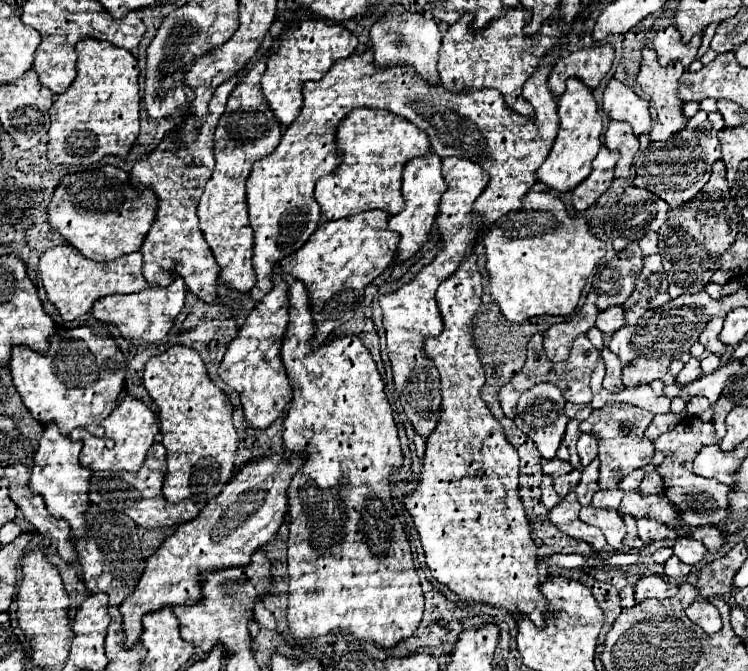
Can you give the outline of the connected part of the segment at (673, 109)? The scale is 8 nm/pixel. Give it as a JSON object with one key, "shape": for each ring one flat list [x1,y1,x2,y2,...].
{"shape":[[648,47,642,49,642,65,640,65,640,73,638,73,638,79,636,79,636,81,638,81,638,85,642,87,642,91,650,97,650,101,652,101,654,107,656,107,658,121,656,121,656,125,650,129,650,139,652,139,652,141,666,141,666,139,670,139,670,137,672,137,676,131,680,131,680,129,684,127,684,123,686,123,686,117,684,117,684,113,682,113,682,101,680,101,678,95,676,95,678,81,680,81,682,73,684,73,684,67,682,67,678,61,668,63,666,67,662,67,662,65,658,63,658,59,656,59,656,51,654,51,654,49,648,49]]}

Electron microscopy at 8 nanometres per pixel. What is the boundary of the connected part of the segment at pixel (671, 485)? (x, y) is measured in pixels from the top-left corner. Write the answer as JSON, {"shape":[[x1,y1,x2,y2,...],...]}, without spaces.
{"shape":[[686,417,676,429,660,435,654,441,654,447,664,453,664,463,656,467,656,471,664,479,664,495,668,495,668,499,672,499,676,507,680,507,680,523,684,525,720,527,720,523,724,523,724,511,728,511,728,495,732,489,728,485,722,485,716,479,704,479,692,473,692,453,698,453,700,447,717,443,714,425,704,423,698,417]]}

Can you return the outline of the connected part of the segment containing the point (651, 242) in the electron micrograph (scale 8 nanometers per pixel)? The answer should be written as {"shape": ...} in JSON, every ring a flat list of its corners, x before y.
{"shape":[[648,233,640,239,640,247,642,247,642,255,648,257,652,253,658,253,658,241,656,241,656,233]]}

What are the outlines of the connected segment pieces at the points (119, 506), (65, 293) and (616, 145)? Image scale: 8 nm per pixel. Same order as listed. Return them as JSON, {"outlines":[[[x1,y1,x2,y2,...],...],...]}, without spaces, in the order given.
{"outlines":[[[156,443,146,457,146,463,138,473,128,471,98,471,90,479,90,501,104,509,124,511,134,519,136,525,146,529,162,529,180,525,184,521,192,521,198,517,200,509,194,501,185,499,179,503,170,503,162,495,162,483,166,475,166,449,162,443]],[[58,245,48,249,38,263,40,279,44,283,48,301,58,309,64,321,74,321,80,315,88,313,96,299,112,293,138,293,148,287,142,275,142,253,128,253,110,263,96,263,86,259,72,245]],[[610,121,608,131,604,135,604,145,612,151,620,153,620,159,616,163,616,177,628,177,630,175,630,167,634,161,634,155,640,147,638,137,632,133,632,127,628,123,620,123,620,121]]]}

